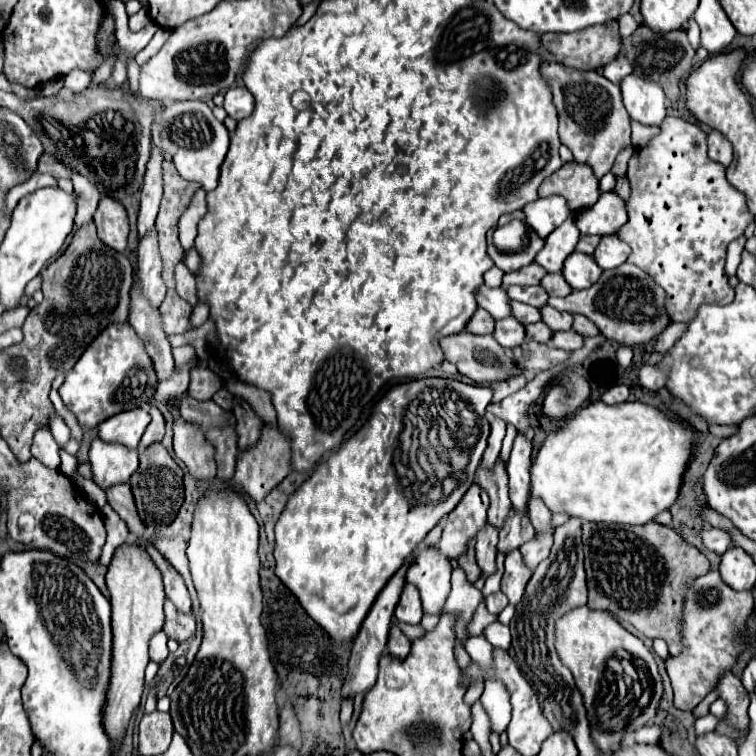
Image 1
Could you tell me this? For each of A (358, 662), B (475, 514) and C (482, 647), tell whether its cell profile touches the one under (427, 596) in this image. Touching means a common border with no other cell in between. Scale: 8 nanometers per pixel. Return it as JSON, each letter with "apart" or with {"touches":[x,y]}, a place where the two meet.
{"A":{"touches":[405,572]},"B":{"touches":[443,552]},"C":"apart"}

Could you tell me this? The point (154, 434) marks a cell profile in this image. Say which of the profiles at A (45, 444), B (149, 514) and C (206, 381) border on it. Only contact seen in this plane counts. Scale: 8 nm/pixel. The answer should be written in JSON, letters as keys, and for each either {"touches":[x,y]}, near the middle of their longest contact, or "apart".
{"A":"apart","B":{"touches":[148,446]},"C":"apart"}

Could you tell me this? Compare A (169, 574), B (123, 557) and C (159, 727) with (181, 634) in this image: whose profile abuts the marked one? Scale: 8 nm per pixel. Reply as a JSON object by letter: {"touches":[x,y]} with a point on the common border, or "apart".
{"A":{"touches":[176,608]},"B":{"touches":[163,615]},"C":"apart"}

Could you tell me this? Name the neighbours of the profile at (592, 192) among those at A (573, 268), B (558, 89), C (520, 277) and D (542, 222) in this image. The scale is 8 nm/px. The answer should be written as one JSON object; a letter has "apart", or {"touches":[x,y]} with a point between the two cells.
{"A":"apart","B":{"touches":[588,165]},"C":"apart","D":{"touches":[563,197]}}

